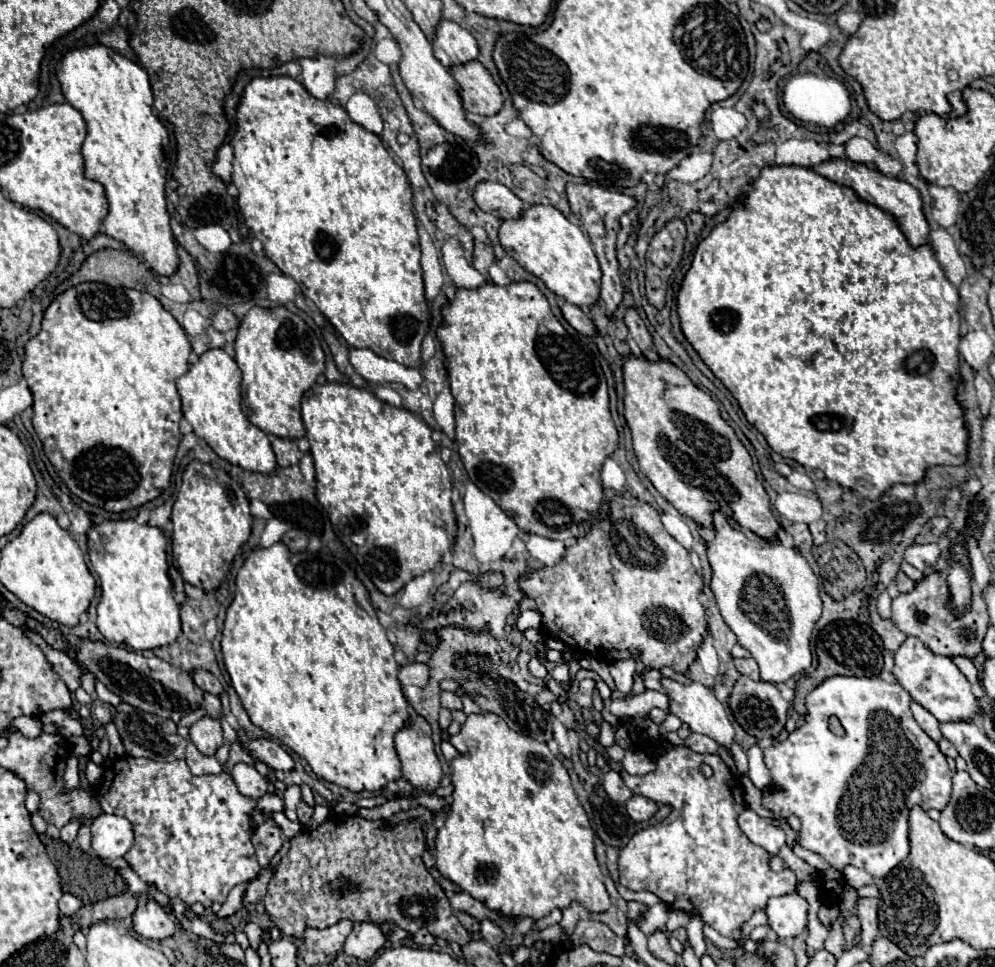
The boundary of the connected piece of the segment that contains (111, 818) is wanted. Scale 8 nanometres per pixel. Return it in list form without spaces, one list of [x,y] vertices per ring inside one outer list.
[[[99,814],[93,824],[93,852],[103,860],[117,860],[125,856],[133,844],[133,828],[131,822],[123,816],[115,814]]]

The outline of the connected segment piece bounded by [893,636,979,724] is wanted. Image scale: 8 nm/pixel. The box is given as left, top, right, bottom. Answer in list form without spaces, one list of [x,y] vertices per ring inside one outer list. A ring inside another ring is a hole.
[[[909,636],[895,652],[893,674],[897,682],[911,694],[911,698],[917,700],[923,708],[927,708],[941,724],[973,720],[979,714],[977,698],[963,672],[953,664],[951,658],[935,656],[931,650],[927,650],[923,642],[915,636]]]

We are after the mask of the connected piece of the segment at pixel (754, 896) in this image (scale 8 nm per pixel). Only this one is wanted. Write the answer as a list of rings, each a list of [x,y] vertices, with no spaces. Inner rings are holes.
[[[673,746],[657,758],[657,772],[645,776],[625,776],[625,784],[633,790],[633,794],[643,794],[657,804],[673,806],[673,812],[669,814],[669,818],[665,818],[665,822],[639,830],[619,852],[619,884],[623,884],[625,888],[633,892],[653,892],[671,908],[689,908],[719,934],[735,940],[741,936],[741,926],[753,916],[755,910],[765,908],[771,896],[791,894],[797,888],[795,874],[789,868],[785,868],[783,872],[773,872],[769,868],[769,852],[755,846],[741,832],[737,816],[747,808],[743,790],[717,754],[697,754],[691,752],[687,746]],[[671,760],[679,760],[681,768],[671,770]],[[701,764],[709,764],[713,768],[711,778],[703,776]]]

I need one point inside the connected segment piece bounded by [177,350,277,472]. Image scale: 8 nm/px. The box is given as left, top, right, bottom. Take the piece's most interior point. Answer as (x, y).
(211, 391)

